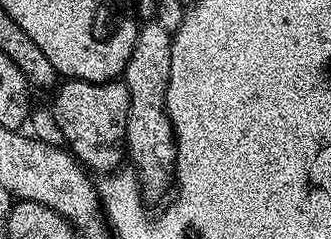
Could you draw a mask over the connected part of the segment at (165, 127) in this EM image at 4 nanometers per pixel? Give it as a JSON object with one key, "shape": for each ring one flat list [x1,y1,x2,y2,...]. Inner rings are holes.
{"shape":[[155,21,142,22,137,28,135,49,131,49,123,76,129,94,125,149,128,162,129,159,133,162,130,163,132,170,137,172,137,181,141,184,141,193,146,200,164,200,175,183,177,138,169,114,165,111,167,77,171,77,172,44,173,36,163,29,163,25]]}

